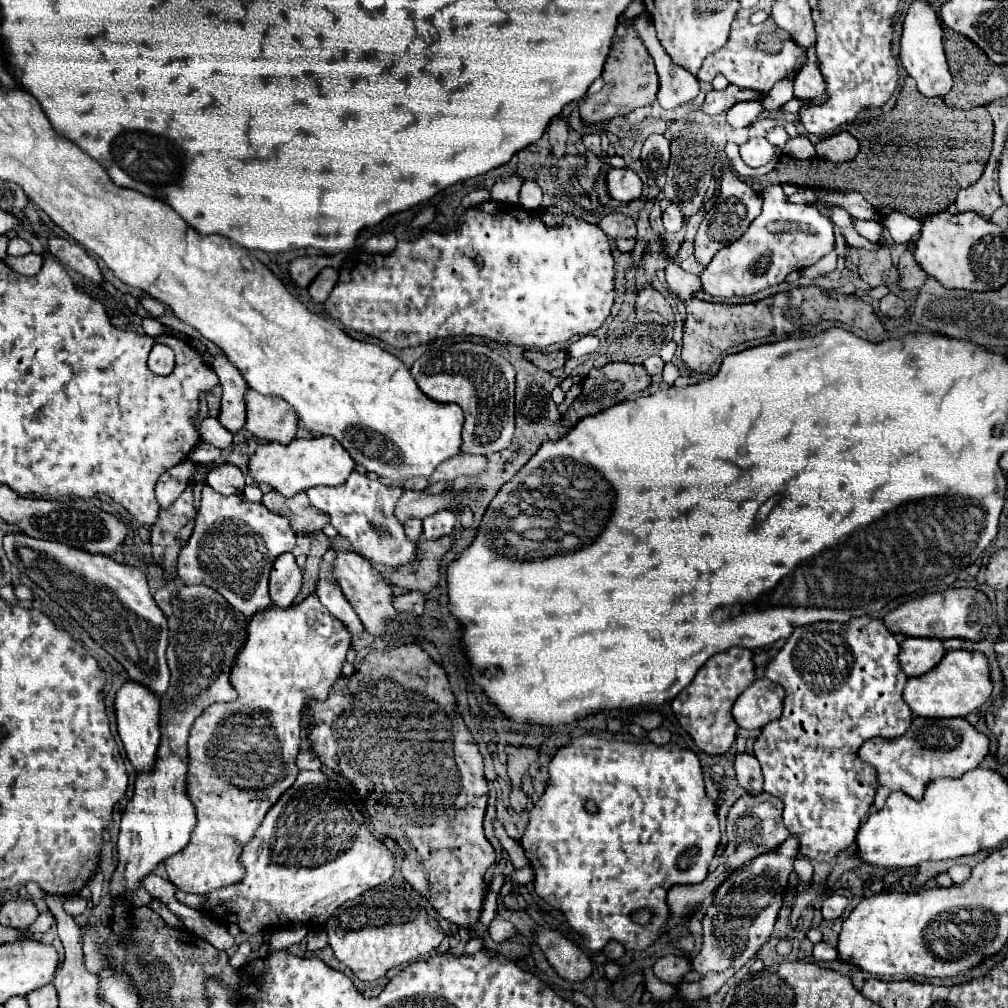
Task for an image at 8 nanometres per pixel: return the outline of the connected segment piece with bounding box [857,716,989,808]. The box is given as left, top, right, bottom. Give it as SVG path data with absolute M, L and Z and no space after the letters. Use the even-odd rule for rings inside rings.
M915 716L909 730L899 738L871 738L859 748L859 758L877 772L875 808L883 808L887 796L895 790L921 800L929 782L937 778L959 778L981 764L989 752L989 738L977 732L965 718L919 718Z

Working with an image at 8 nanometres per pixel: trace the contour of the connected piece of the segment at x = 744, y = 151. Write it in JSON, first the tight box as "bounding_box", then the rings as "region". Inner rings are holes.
{"bounding_box":[741,138,781,168],"region":[[[751,138],[745,144],[741,144],[741,158],[751,168],[769,164],[775,158],[775,154],[779,154],[779,152],[781,152],[781,148],[767,142],[767,138]]]}

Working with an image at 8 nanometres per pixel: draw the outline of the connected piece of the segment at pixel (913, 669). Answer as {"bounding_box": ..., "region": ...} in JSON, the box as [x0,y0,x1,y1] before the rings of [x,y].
{"bounding_box":[899,638,945,678],"region":[[[905,638],[905,642],[901,642],[899,664],[907,678],[915,678],[929,672],[943,658],[943,654],[945,650],[941,646],[941,640]]]}

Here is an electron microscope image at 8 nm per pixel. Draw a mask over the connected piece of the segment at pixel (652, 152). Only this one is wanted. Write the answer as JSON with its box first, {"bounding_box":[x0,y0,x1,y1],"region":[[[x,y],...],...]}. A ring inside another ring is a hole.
{"bounding_box":[641,134,669,176],"region":[[[653,134],[645,140],[641,150],[641,162],[647,176],[663,176],[669,164],[669,140],[661,134]]]}

